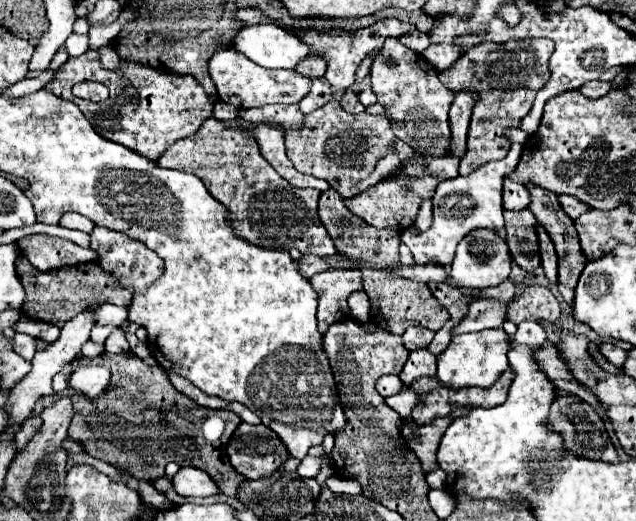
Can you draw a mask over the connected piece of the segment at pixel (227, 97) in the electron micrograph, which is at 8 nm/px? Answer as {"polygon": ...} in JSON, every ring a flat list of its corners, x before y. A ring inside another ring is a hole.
{"polygon":[[233,48,221,50,209,60,209,74,217,86,219,100,233,104,235,108,253,108,265,104,293,104,299,102,311,90,309,76,303,76,297,70,267,70,251,62,245,54]]}

